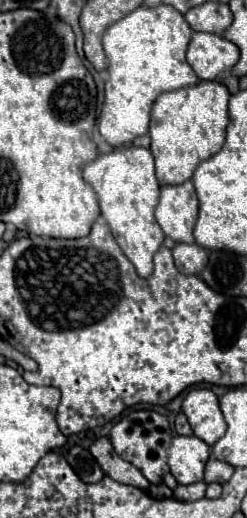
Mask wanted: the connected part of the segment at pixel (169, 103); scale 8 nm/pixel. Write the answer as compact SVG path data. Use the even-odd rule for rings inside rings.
M199 82L181 90L165 92L151 110L151 154L155 158L155 174L159 184L183 184L191 180L197 164L217 154L225 142L229 90L219 82Z

